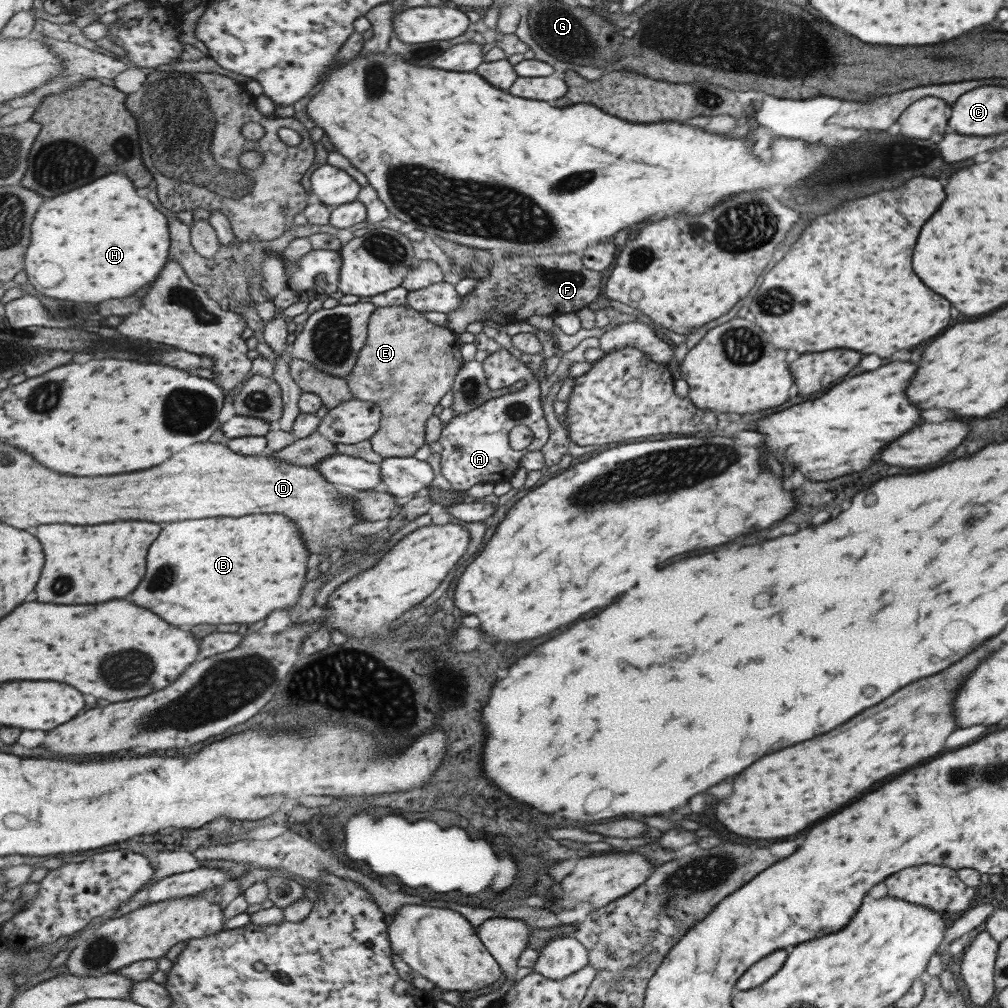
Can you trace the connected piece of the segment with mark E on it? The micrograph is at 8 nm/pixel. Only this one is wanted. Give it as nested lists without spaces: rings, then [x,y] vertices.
[[[407,305],[377,307],[370,316],[368,330],[368,340],[359,354],[357,364],[351,374],[346,376],[349,389],[353,391],[355,399],[371,401],[382,408],[382,427],[377,435],[370,438],[373,450],[383,458],[413,457],[426,443],[428,420],[443,396],[453,389],[453,382],[465,363],[457,344],[457,334],[448,327],[429,322],[418,310]]]

